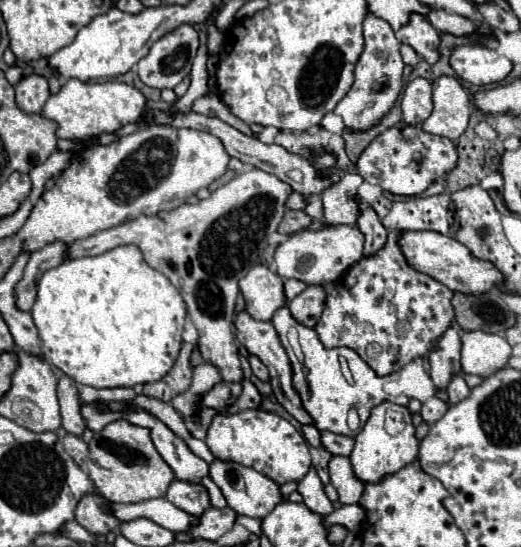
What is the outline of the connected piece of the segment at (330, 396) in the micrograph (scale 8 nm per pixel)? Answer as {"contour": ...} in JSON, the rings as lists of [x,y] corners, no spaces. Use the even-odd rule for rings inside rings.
{"contour":[[[287,304],[273,314],[271,322],[273,322],[273,326],[275,326],[275,330],[277,330],[279,338],[281,338],[283,348],[287,350],[289,360],[291,360],[291,366],[293,366],[293,386],[295,386],[295,390],[301,396],[303,408],[309,412],[309,416],[315,420],[315,426],[321,432],[327,430],[327,432],[333,432],[333,434],[351,436],[351,430],[347,428],[347,412],[351,408],[357,410],[357,414],[361,418],[361,424],[365,424],[369,414],[371,414],[371,410],[375,406],[379,406],[381,402],[385,402],[385,400],[393,400],[399,406],[407,406],[407,402],[409,402],[407,396],[393,398],[393,396],[387,396],[383,392],[383,384],[387,380],[397,378],[397,374],[389,374],[389,376],[379,378],[353,350],[349,350],[349,348],[325,350],[323,344],[317,340],[317,334],[313,332],[313,328],[301,326],[291,316]],[[289,328],[297,328],[297,332],[299,332],[299,344],[301,344],[301,350],[303,350],[303,364],[297,360],[297,356],[293,354],[293,348],[291,348],[291,344],[287,340],[287,330]],[[303,368],[307,368],[307,374],[303,372]]]}

